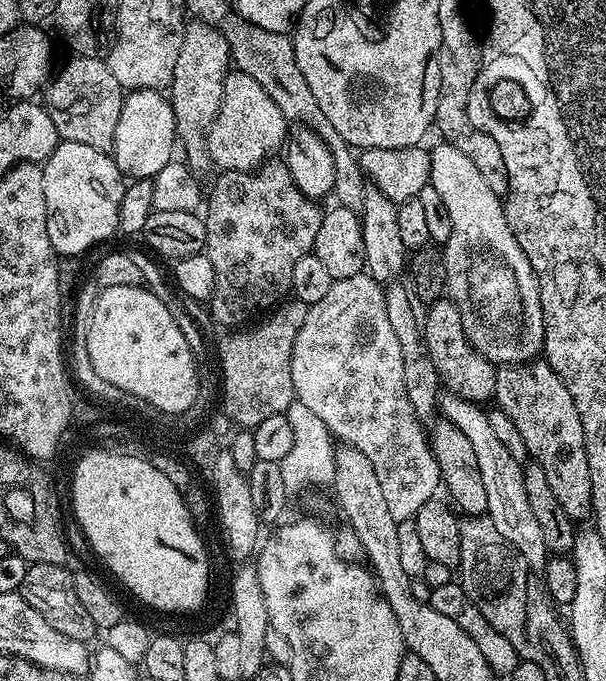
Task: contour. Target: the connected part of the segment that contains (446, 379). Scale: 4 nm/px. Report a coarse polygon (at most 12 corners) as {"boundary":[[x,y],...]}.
{"boundary":[[452,300],[427,305],[422,327],[443,387],[483,405],[497,365],[466,338]]}

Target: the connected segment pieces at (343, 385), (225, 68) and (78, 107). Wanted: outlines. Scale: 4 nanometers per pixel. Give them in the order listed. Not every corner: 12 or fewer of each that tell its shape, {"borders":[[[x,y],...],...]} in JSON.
{"borders":[[[334,280],[296,400],[374,466],[396,521],[442,481],[381,281]],[[212,24],[185,27],[170,103],[187,163],[205,163],[230,71]],[[73,55],[42,93],[60,140],[111,153],[126,89]]]}

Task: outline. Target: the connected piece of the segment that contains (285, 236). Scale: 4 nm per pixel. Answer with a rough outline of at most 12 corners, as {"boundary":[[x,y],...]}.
{"boundary":[[287,164],[221,171],[206,196],[210,316],[291,293],[324,212]]}

